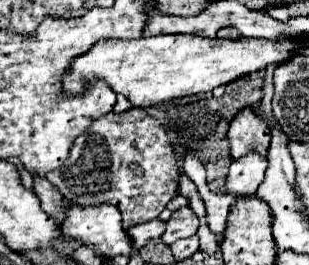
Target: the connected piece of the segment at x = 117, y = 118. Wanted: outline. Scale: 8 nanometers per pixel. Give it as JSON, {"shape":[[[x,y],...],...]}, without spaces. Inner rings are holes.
{"shape":[[[130,108],[122,114],[106,114],[96,120],[72,146],[64,170],[48,174],[64,202],[78,206],[112,204],[120,210],[124,230],[158,218],[170,200],[180,194],[180,168],[168,130],[144,108]],[[84,148],[84,158],[82,156]]]}

